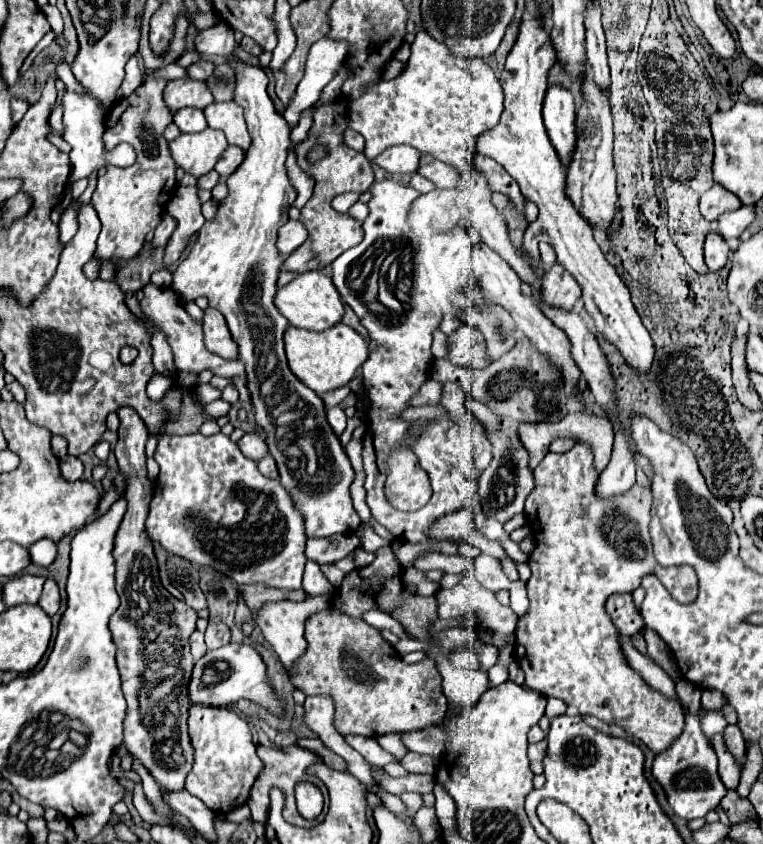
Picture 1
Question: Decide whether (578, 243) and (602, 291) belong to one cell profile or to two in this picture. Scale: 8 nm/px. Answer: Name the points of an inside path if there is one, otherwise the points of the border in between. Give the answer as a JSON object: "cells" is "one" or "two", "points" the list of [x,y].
{"cells":"one","points":[[592,267]]}

